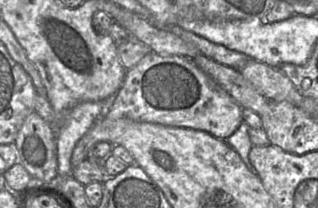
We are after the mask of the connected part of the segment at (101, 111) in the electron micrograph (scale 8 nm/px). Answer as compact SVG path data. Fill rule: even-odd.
M116 93L101 101L88 101L77 104L73 107L67 115L61 120L61 123L57 121L57 161L58 161L58 175L61 177L72 176L72 164L71 157L75 146L79 140L90 130L96 120L104 116L106 111L112 106L116 99Z

